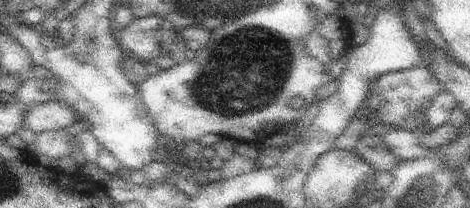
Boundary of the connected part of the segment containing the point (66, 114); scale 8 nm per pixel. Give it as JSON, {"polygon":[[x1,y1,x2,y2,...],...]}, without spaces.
{"polygon":[[58,98,27,108,21,128,38,136,49,130,64,130,77,119,74,111]]}

